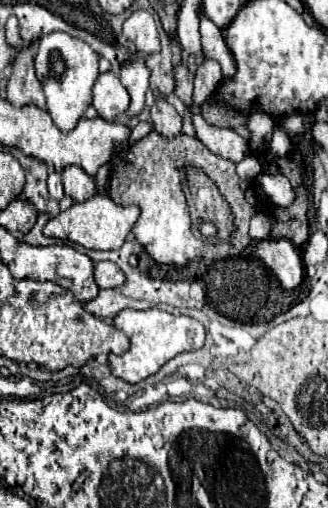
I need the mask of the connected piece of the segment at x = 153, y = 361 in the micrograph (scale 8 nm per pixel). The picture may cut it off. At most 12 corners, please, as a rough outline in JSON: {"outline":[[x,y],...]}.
{"outline":[[125,310],[113,322],[129,350],[109,354],[111,374],[137,384],[173,356],[199,350],[189,316]]}

